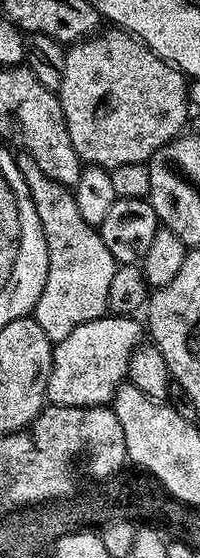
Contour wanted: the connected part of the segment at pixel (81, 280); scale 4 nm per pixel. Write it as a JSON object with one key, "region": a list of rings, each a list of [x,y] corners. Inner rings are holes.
{"region":[[[21,152],[16,155],[16,160],[19,172],[23,172],[23,180],[27,180],[35,212],[39,212],[39,224],[43,224],[43,236],[47,240],[47,284],[43,284],[43,292],[39,292],[31,317],[56,344],[71,336],[79,324],[106,317],[109,310],[107,292],[111,289],[111,279],[119,264],[111,252],[107,252],[100,229],[83,220],[72,189],[59,184],[59,180],[51,180],[51,176],[39,168],[35,156]]]}

